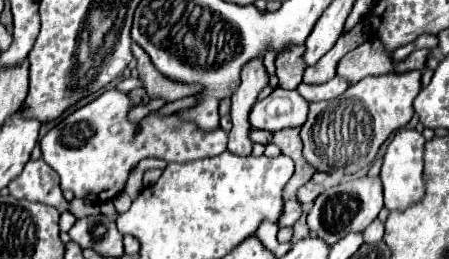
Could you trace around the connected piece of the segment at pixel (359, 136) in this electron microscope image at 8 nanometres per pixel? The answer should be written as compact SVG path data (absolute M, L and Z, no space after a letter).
M420 71L366 77L356 85L350 85L344 95L336 99L312 103L308 119L300 129L304 159L316 167L316 171L324 173L340 171L344 175L352 175L368 167L390 133L402 129L412 119L412 103L420 93L420 77Z

